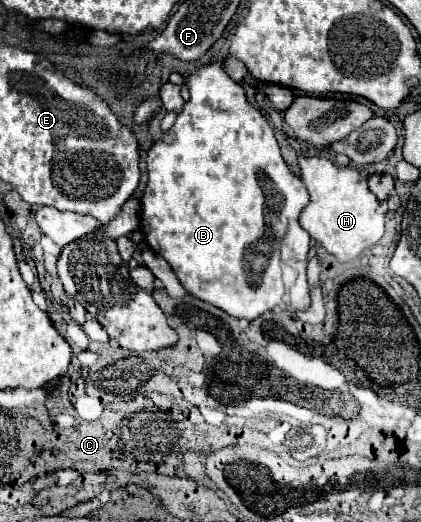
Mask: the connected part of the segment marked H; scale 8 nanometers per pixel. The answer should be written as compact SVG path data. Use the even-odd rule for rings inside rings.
M299 158L301 178L311 194L309 206L301 212L299 224L339 262L355 260L365 248L375 246L383 236L385 216L377 212L379 200L371 194L367 180L355 168L337 166L327 158Z

